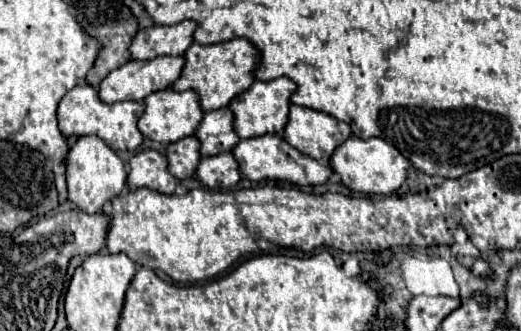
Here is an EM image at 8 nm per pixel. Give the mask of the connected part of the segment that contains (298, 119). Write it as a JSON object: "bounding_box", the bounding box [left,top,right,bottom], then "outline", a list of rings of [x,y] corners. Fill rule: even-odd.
{"bounding_box":[283,105,353,163],"outline":[[[293,105],[289,111],[289,123],[283,131],[283,139],[297,151],[327,163],[333,151],[353,135],[347,123],[333,119],[321,111]]]}

